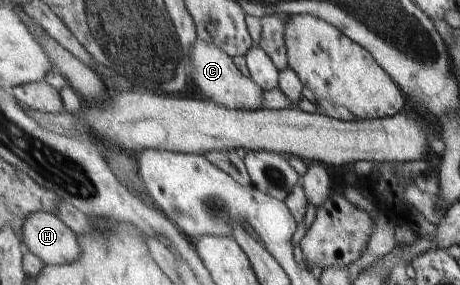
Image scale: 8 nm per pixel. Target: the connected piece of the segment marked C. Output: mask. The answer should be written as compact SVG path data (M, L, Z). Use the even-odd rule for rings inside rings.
M197 38L189 52L189 64L191 65L190 80L206 98L231 109L263 108L263 88L256 84L251 76L246 76L237 64L234 64L232 57L217 44Z

